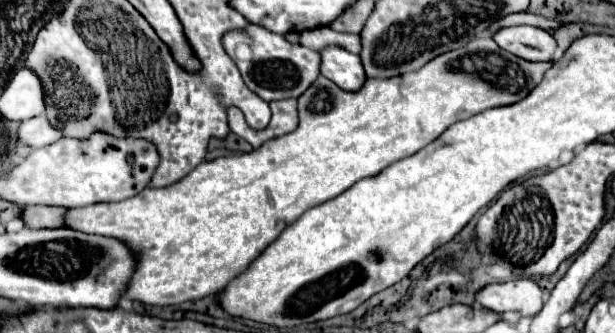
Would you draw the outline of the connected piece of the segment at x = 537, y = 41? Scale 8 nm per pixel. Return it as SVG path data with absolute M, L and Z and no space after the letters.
M527 25L499 29L493 39L501 49L533 63L553 61L555 47L557 47L555 39L547 31Z

